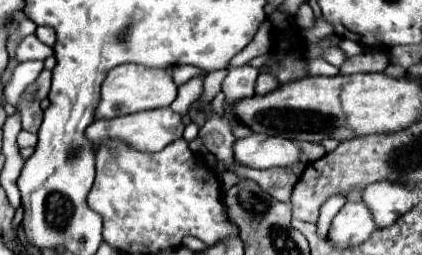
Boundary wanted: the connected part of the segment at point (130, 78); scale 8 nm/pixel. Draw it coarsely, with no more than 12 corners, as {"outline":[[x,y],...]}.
{"outline":[[122,64],[102,82],[96,120],[170,106],[170,72]]}

